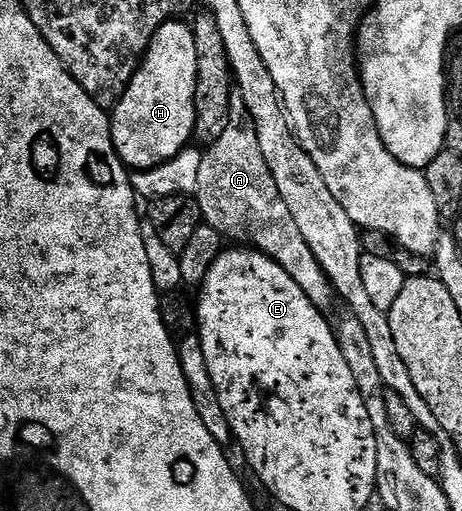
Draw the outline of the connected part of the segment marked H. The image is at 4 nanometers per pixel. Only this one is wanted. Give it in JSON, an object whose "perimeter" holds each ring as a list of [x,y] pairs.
{"perimeter":[[[168,21],[153,33],[147,54],[143,56],[139,69],[129,81],[125,93],[110,112],[111,136],[115,152],[123,166],[132,172],[148,171],[157,164],[177,157],[192,142],[195,134],[195,89],[199,80],[199,43],[195,31],[187,21]]]}

